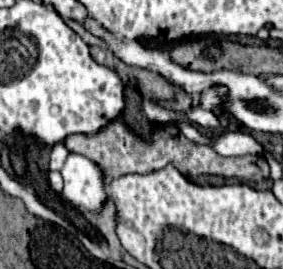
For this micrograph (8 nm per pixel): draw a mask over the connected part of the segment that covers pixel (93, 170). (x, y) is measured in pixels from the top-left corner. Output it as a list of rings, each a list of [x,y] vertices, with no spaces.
[[[69,154],[61,176],[65,180],[63,194],[69,202],[79,204],[87,210],[99,210],[107,198],[107,186],[103,184],[101,168],[81,154]]]

